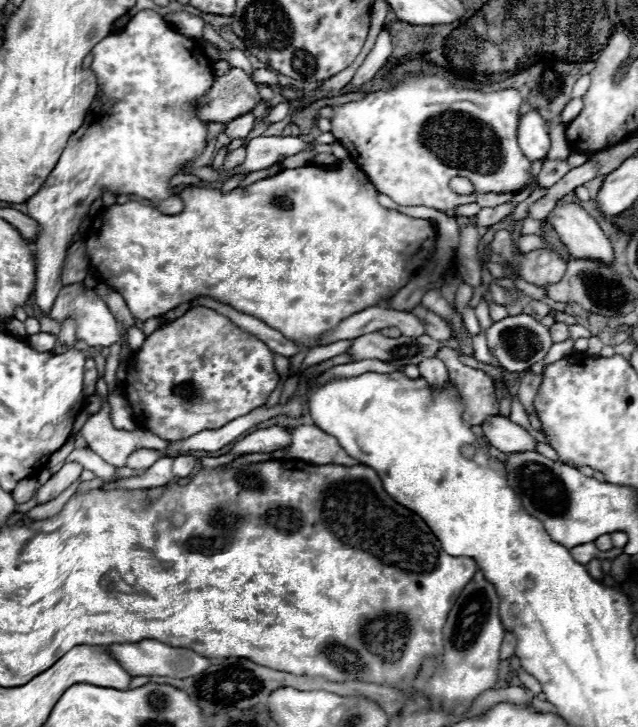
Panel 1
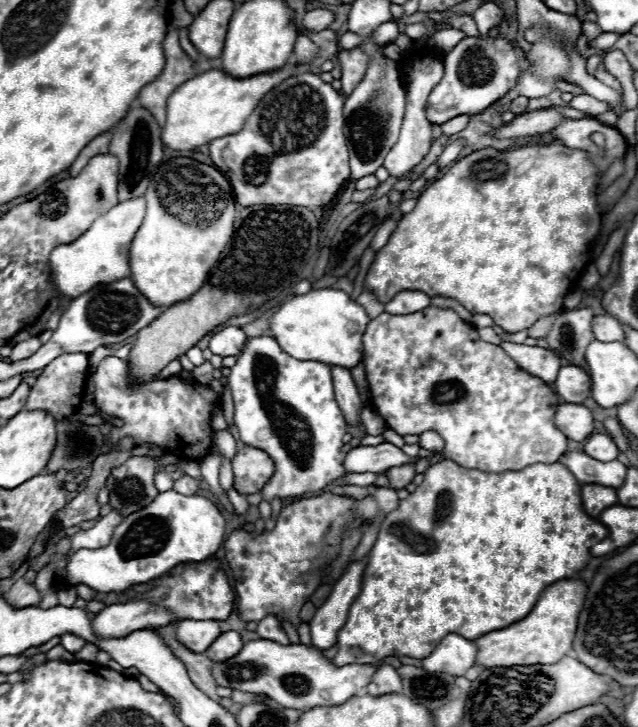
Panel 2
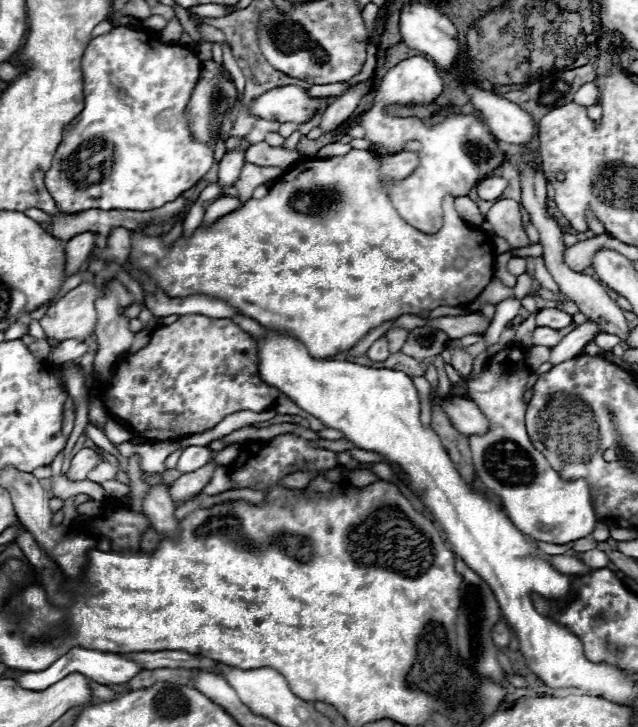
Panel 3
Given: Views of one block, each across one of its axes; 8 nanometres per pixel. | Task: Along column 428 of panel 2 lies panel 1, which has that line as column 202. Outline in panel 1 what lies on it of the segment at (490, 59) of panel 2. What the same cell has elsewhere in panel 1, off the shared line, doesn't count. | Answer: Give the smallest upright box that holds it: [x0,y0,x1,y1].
[196,68,260,122]

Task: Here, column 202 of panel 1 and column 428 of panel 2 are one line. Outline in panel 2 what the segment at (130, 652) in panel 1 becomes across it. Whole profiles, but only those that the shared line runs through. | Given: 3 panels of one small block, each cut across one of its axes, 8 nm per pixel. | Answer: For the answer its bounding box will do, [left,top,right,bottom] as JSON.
[422,634,478,676]

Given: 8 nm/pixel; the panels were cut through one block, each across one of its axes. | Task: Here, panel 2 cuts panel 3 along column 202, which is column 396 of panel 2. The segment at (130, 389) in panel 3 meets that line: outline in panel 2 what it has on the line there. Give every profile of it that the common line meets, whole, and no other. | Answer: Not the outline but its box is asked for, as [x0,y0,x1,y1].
[364,306,568,472]

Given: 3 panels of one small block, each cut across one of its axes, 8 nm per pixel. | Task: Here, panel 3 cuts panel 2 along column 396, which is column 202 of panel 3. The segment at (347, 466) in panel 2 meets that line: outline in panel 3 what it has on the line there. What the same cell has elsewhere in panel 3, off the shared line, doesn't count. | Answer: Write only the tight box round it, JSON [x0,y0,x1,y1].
[176,446,212,474]

